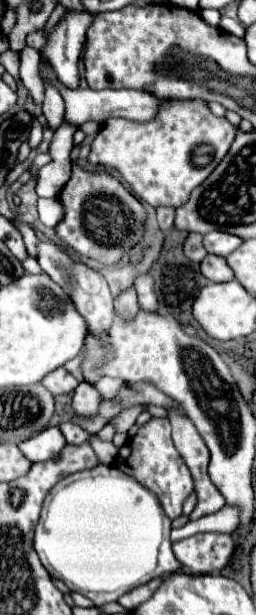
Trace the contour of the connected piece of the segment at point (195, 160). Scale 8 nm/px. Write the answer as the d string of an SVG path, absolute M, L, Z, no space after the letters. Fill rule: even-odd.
M163 100L159 116L147 124L123 118L105 120L91 142L87 162L110 172L127 184L139 200L153 208L179 208L189 200L191 190L197 188L229 152L235 132L237 128L231 126L227 118L211 116L205 100Z

